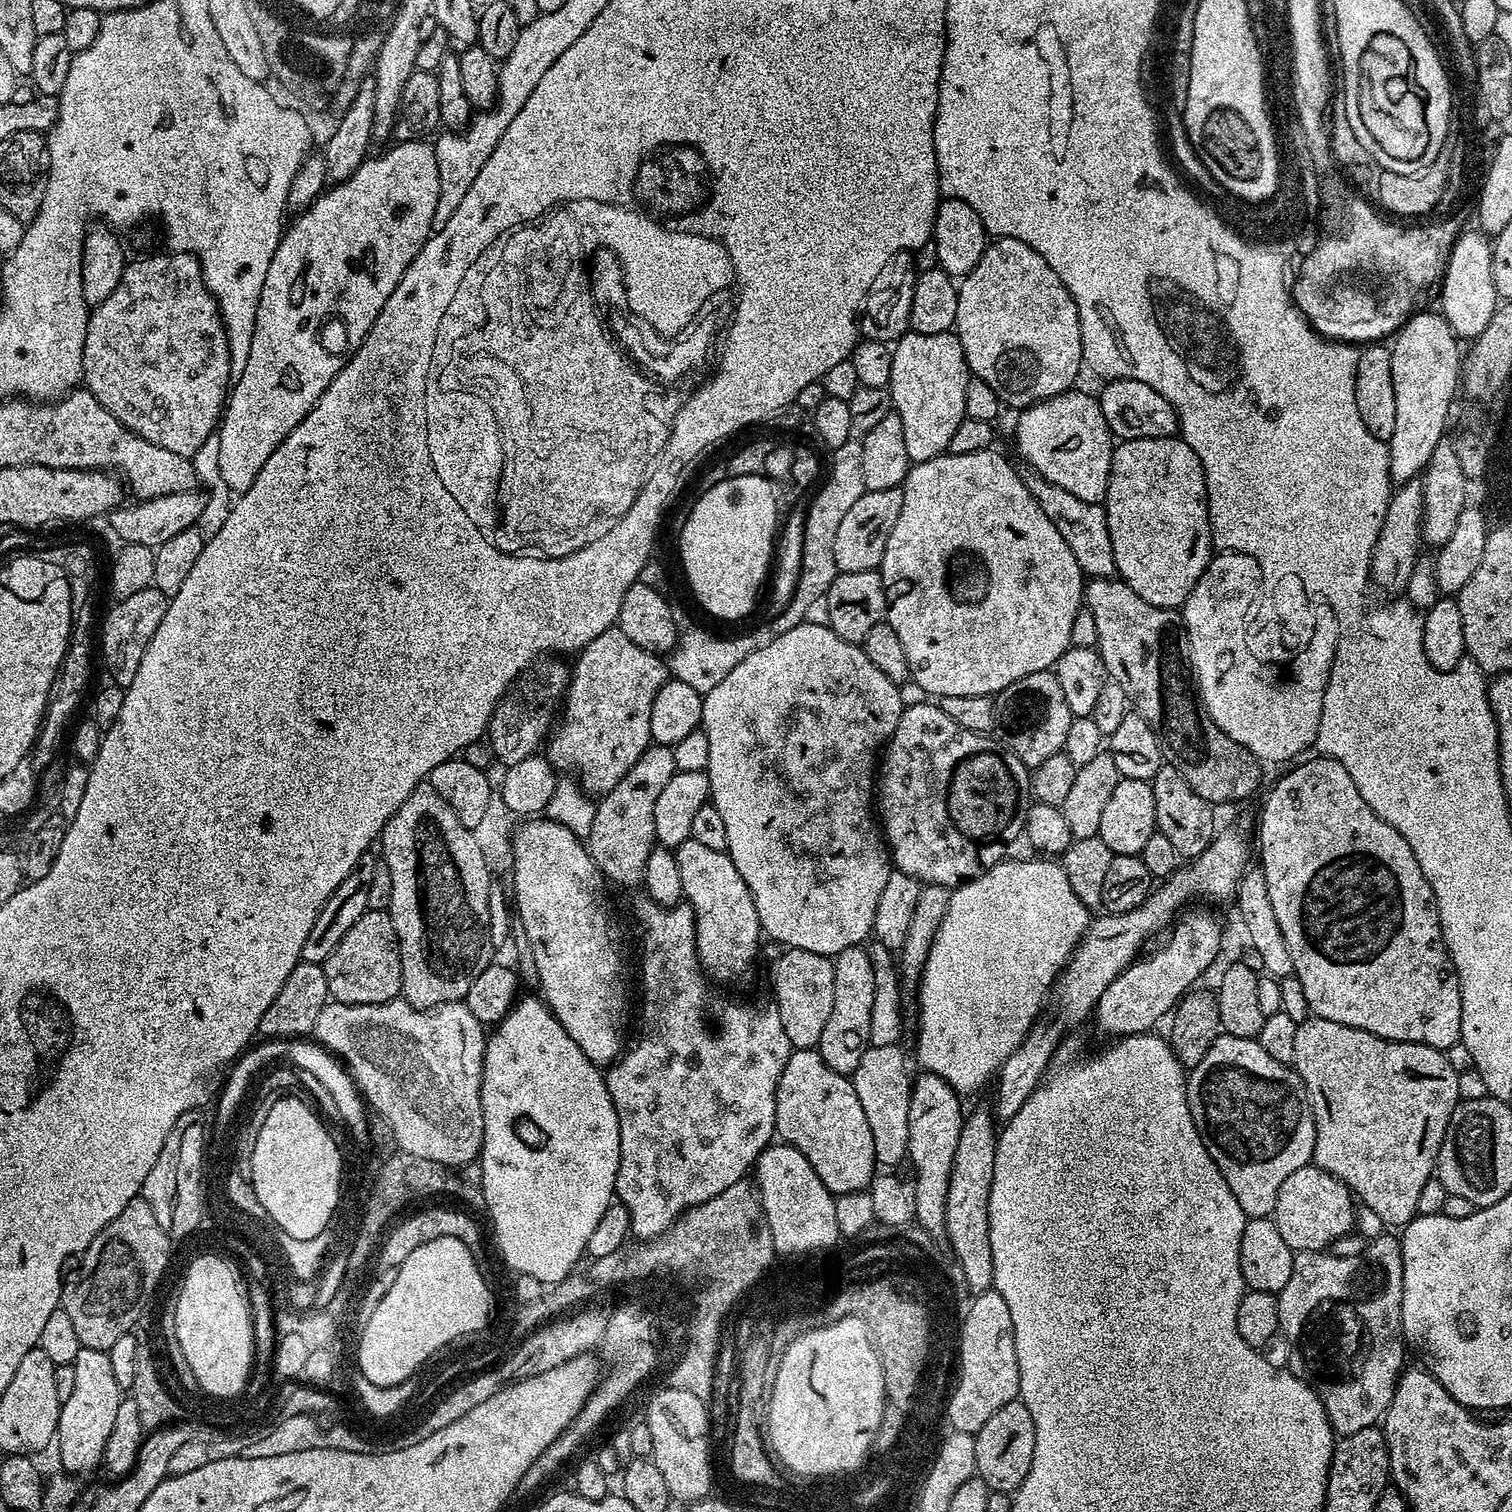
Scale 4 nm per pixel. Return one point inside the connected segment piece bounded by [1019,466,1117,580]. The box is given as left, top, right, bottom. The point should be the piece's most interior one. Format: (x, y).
(1083, 526)

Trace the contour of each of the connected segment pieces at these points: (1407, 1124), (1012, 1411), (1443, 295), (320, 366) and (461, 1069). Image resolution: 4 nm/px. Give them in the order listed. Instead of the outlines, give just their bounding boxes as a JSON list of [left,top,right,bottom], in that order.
[[1291,1016,1461,1226],[974,1398,1036,1493],[1439,230,1498,342],[218,139,438,494],[314,998,486,1166]]

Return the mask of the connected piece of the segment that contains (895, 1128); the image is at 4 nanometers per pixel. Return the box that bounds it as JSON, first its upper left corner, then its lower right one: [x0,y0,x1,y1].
[850,1043,913,1170]

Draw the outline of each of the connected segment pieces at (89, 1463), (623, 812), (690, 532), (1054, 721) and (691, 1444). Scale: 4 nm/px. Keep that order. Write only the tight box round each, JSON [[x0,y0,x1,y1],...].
[[56,1348,122,1474],[586,744,676,888],[679,475,778,620],[995,671,1073,769],[646,1387,712,1501]]

